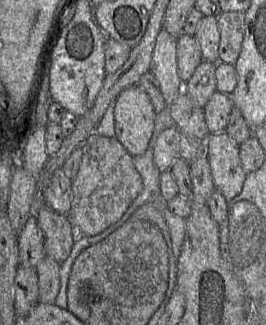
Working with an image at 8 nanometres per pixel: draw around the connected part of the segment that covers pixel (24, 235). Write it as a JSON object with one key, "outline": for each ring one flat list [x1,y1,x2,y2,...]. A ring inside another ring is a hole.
{"outline":[[30,215,24,227,18,233,20,265,37,268,46,256,43,246,42,232,37,219]]}

